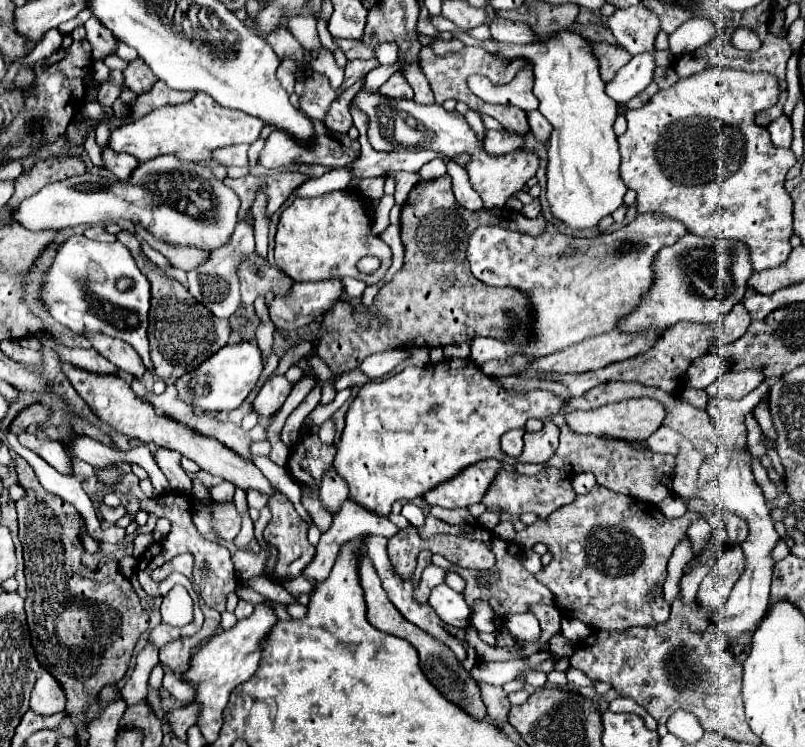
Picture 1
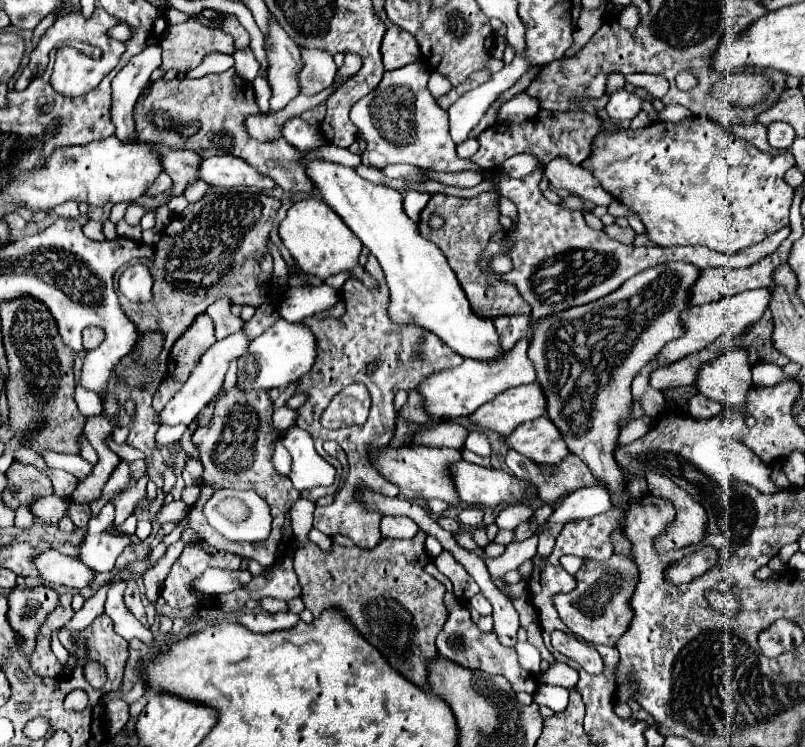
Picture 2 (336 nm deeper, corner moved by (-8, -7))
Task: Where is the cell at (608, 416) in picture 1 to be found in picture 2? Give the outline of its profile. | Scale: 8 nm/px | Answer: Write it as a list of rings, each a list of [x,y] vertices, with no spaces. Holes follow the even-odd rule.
[[[539,417],[535,421],[519,425],[507,439],[507,447],[519,451],[521,455],[537,461],[557,465],[567,455],[569,449],[561,437],[561,431],[549,421],[549,417]]]

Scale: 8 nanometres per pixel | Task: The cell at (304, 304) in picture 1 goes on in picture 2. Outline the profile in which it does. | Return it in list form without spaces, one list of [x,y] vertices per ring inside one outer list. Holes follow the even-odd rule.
[[[239,329],[237,333],[231,333],[229,337],[217,341],[203,357],[201,357],[201,363],[193,369],[189,381],[183,385],[183,389],[165,405],[165,409],[159,413],[157,421],[159,423],[169,423],[169,425],[177,425],[177,423],[183,423],[183,425],[189,425],[197,415],[199,411],[213,399],[213,395],[221,389],[221,383],[225,379],[225,373],[229,369],[229,363],[241,355],[245,355],[245,351],[249,349],[249,343],[251,339],[247,337],[247,333],[243,329]]]

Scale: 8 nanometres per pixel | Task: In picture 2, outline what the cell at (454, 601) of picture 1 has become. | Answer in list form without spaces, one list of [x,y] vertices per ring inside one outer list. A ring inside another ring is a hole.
[[[477,593],[473,599],[469,599],[469,605],[471,605],[479,615],[491,615],[491,603],[489,603],[481,593]]]

